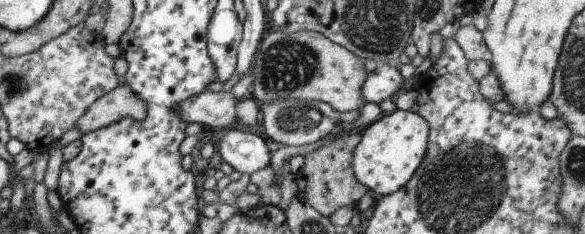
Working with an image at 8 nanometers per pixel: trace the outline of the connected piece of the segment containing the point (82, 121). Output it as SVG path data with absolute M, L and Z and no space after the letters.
M123 77L118 79L118 84L103 97L99 97L75 123L79 133L86 134L97 128L107 127L117 123L119 119L133 119L140 122L147 115L147 103L135 97L129 87L123 83Z

